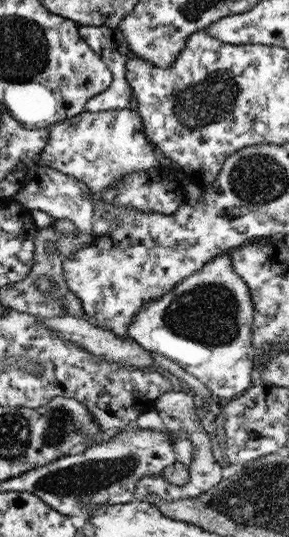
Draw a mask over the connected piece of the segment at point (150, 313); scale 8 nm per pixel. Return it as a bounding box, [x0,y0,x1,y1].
[127,252,255,400]

